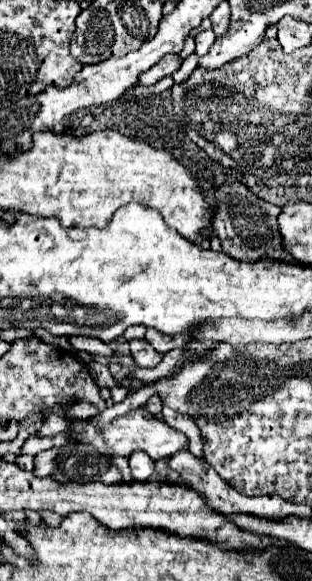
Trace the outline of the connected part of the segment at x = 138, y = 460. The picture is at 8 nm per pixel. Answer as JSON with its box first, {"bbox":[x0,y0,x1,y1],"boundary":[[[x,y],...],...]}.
{"bbox":[128,452,154,480],"boundary":[[[134,452],[134,454],[130,454],[128,462],[130,462],[130,470],[132,470],[134,480],[148,480],[154,472],[154,462],[148,454]]]}

